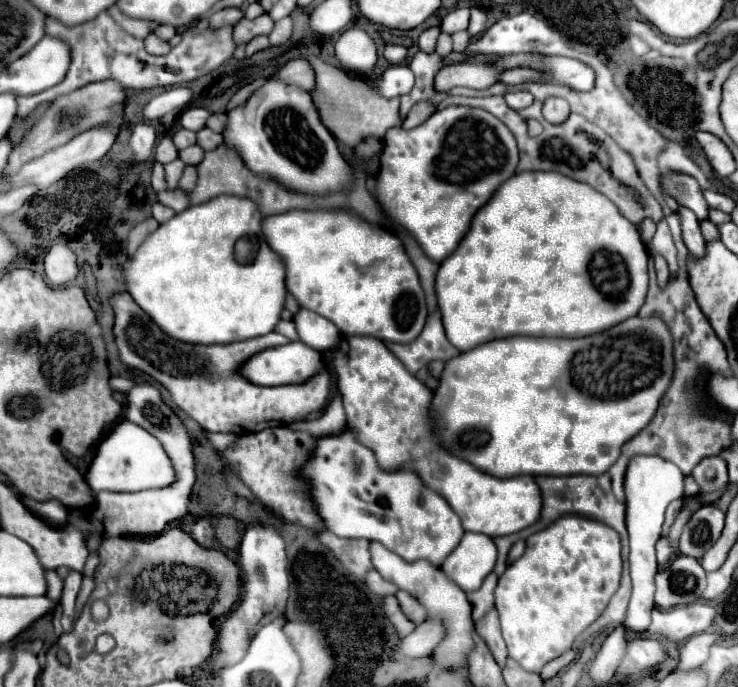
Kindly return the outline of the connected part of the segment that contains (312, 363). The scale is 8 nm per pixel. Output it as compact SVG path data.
M290 342L284 346L274 346L266 348L258 354L252 354L238 370L240 376L244 376L252 384L262 384L262 386L276 386L276 384L300 384L308 380L308 376L316 374L322 368L322 358L318 350L312 350L310 346L302 342Z

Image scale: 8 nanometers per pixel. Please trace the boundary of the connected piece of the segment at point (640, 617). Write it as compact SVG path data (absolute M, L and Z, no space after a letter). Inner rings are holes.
M632 456L624 476L624 494L626 494L626 528L630 542L630 576L632 576L632 598L626 610L624 626L634 632L646 632L650 626L650 612L654 608L654 574L656 570L656 542L662 536L664 512L672 500L684 498L682 490L684 474L668 460L658 456Z

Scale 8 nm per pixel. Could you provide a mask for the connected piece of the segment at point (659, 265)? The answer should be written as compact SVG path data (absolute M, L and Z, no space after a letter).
M654 254L654 266L656 266L656 274L658 274L658 280L660 280L660 286L664 286L668 282L668 278L670 278L668 264L660 254Z

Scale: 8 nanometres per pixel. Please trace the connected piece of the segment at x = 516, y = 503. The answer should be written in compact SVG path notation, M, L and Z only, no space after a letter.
M342 336L332 348L332 368L338 376L348 430L360 444L374 452L382 470L414 470L424 486L432 488L450 504L460 516L462 528L468 532L496 538L514 534L536 522L540 516L540 490L534 478L492 478L444 452L428 426L432 390L404 370L402 362L384 342L372 336Z

